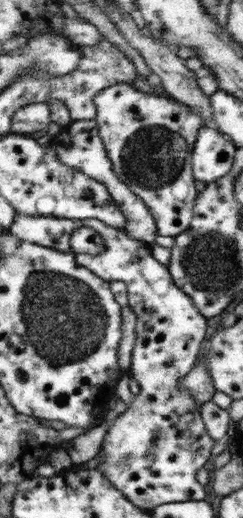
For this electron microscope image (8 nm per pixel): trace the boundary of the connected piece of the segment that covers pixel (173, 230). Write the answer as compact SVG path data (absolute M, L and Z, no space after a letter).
M126 82L104 89L95 101L99 110L95 120L113 169L136 195L144 199L156 220L158 234L161 238L176 238L188 231L199 197L193 154L205 118L195 108L170 95L146 94Z

